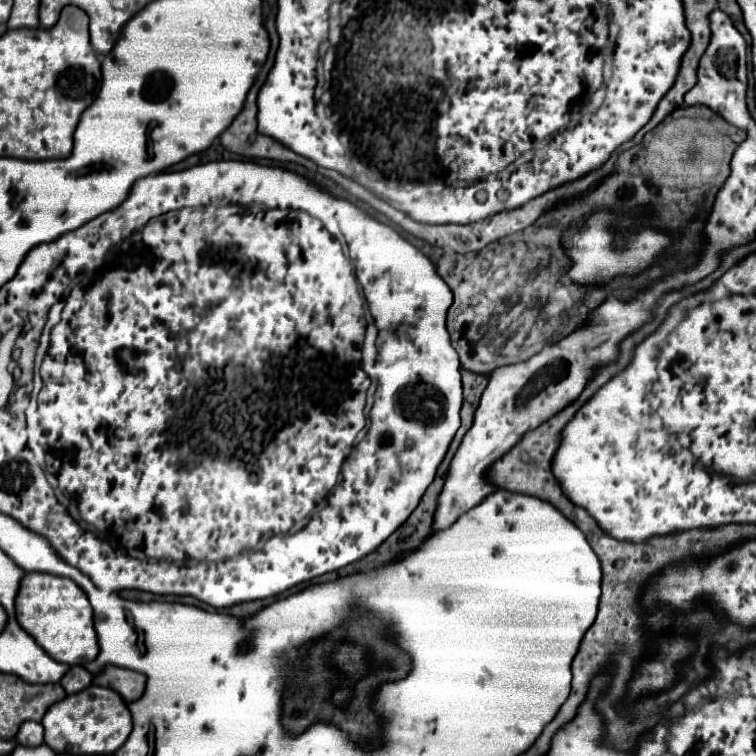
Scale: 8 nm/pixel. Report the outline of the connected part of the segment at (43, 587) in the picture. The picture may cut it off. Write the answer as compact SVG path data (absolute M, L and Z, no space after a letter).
M43 572L25 574L15 602L17 622L35 638L35 642L57 662L69 666L83 666L93 662L99 654L97 634L93 628L93 610L85 592L65 576Z

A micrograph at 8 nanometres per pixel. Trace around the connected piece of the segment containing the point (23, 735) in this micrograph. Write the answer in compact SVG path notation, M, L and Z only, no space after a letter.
M23 722L17 732L17 742L21 746L41 746L43 744L43 726L37 722Z

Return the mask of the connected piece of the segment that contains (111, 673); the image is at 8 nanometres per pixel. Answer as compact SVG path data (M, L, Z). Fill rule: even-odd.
M109 666L99 676L93 678L93 684L97 684L97 686L109 686L111 690L117 690L125 698L125 702L129 704L129 702L135 702L137 698L143 696L145 680L147 678L141 672Z

